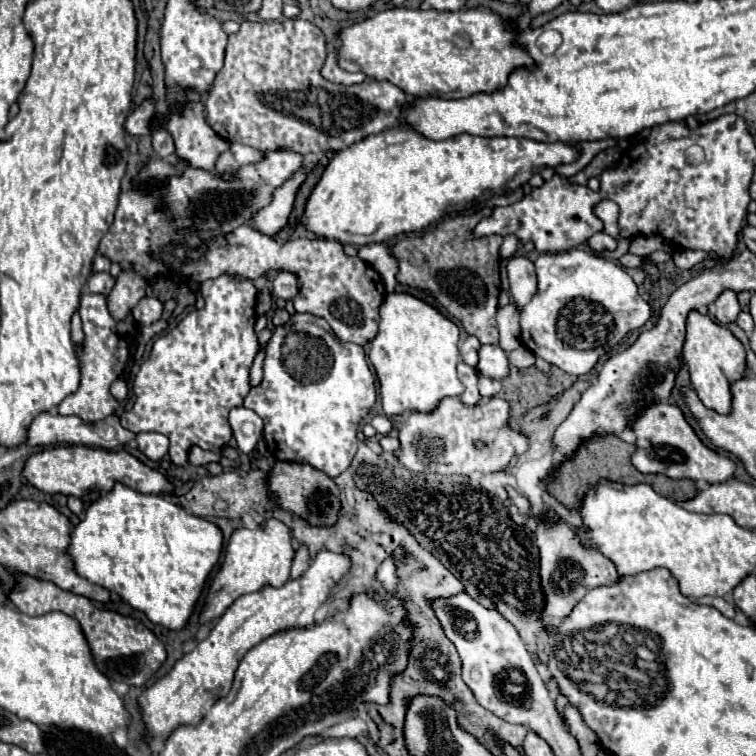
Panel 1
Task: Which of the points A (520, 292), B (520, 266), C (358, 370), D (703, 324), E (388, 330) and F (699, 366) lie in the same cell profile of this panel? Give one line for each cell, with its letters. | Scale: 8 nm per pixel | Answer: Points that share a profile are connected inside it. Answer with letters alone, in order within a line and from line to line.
A B
C
D F
E

